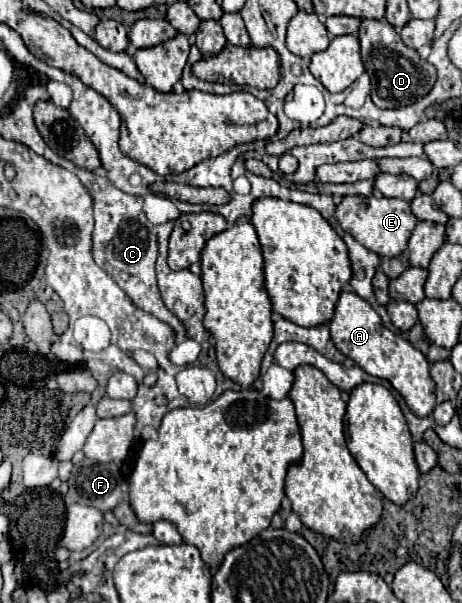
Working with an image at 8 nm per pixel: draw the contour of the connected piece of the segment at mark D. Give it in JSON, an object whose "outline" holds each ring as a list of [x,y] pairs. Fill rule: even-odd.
{"outline":[[[361,20],[359,42],[363,44],[361,56],[367,74],[371,76],[371,100],[377,108],[403,108],[415,104],[431,92],[437,82],[437,70],[423,60],[415,50],[407,48],[395,28],[383,20]]]}

